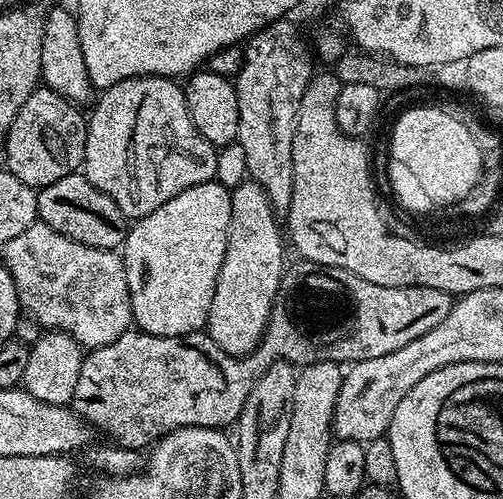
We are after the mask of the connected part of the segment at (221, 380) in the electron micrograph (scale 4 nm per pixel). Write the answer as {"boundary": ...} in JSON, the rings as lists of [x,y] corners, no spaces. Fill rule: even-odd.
{"boundary":[[[296,260],[293,266],[291,263],[285,269],[284,275],[280,278],[278,292],[274,296],[272,311],[268,317],[268,327],[264,330],[264,336],[261,338],[259,346],[252,353],[243,356],[227,354],[225,350],[218,348],[218,344],[214,344],[214,340],[206,332],[167,338],[166,336],[150,336],[145,330],[129,328],[122,336],[118,336],[118,340],[114,340],[114,344],[106,344],[105,346],[98,347],[96,350],[88,350],[85,353],[84,363],[78,372],[78,385],[74,387],[74,396],[72,397],[70,406],[89,426],[95,428],[99,433],[101,430],[105,434],[103,436],[105,439],[111,440],[118,447],[138,451],[143,451],[145,448],[151,447],[153,444],[159,442],[165,434],[178,428],[186,428],[187,426],[228,428],[231,422],[232,425],[239,423],[240,413],[246,404],[246,396],[250,396],[250,388],[260,378],[262,372],[268,370],[276,362],[291,362],[297,368],[312,365],[318,361],[351,364],[361,362],[362,360],[374,360],[374,356],[386,356],[386,352],[398,352],[398,348],[410,344],[410,340],[418,340],[423,334],[430,332],[430,328],[438,328],[438,324],[442,324],[442,320],[446,320],[453,301],[453,295],[447,294],[446,292],[438,292],[438,288],[418,288],[417,286],[386,288],[382,284],[370,284],[370,280],[362,280],[362,276],[354,276],[354,272],[346,272],[346,268],[334,268],[333,266],[318,264],[317,262]]]}

